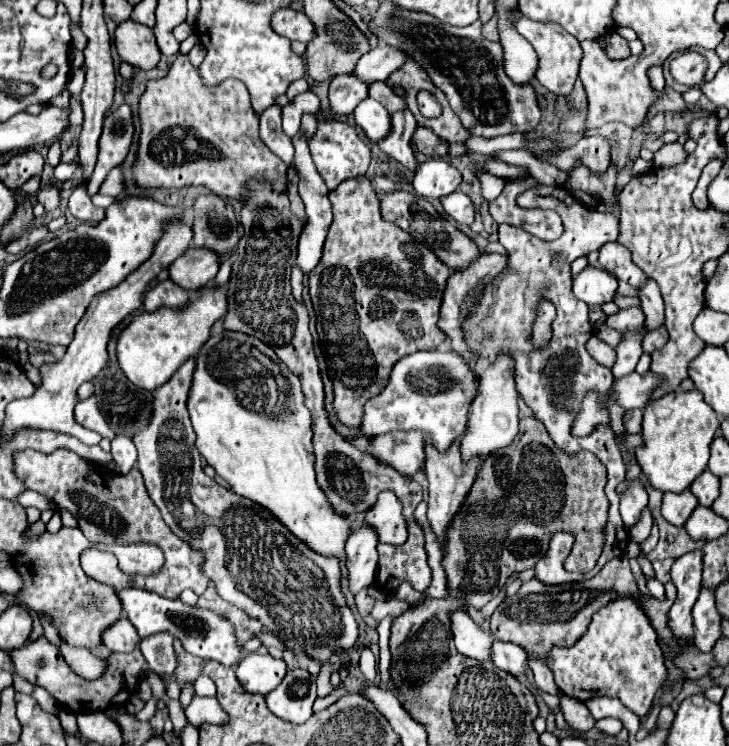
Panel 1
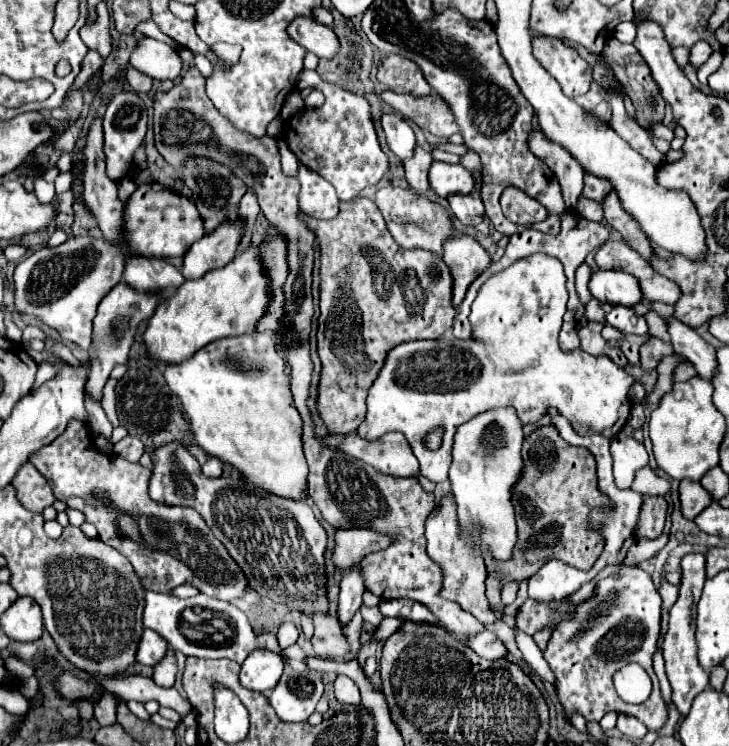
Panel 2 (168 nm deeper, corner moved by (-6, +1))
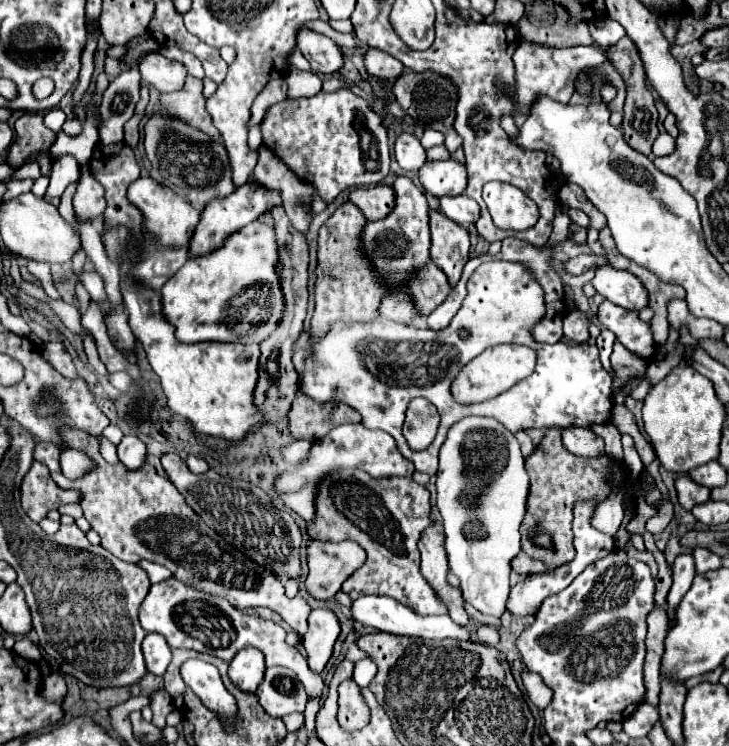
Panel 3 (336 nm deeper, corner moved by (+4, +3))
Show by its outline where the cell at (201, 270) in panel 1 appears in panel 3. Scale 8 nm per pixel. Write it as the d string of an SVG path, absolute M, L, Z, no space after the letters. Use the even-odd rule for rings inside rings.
M246 181L244 185L236 187L234 193L230 193L228 197L222 199L214 199L208 201L200 213L200 221L196 225L194 237L190 241L190 257L198 257L202 253L210 253L210 249L216 249L216 245L220 245L222 241L226 241L226 237L238 229L242 229L244 225L252 223L254 219L258 219L262 213L272 211L274 207L282 205L280 193L274 189L266 189L262 185L256 185L254 181Z

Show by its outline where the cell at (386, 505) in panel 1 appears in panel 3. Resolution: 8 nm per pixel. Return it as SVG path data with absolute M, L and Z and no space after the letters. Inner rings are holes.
M312 541L306 549L306 589L314 599L332 599L342 583L366 561L366 551L354 541Z

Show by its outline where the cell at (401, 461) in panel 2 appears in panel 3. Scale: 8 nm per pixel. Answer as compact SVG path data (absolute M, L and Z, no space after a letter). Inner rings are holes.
M356 423L356 425L340 425L340 427L332 429L326 437L314 441L308 459L298 467L280 473L274 479L274 489L280 493L284 505L288 509L292 509L294 513L298 513L306 521L306 525L310 525L314 521L318 485L328 475L332 475L340 469L346 469L346 467L362 469L374 479L394 477L394 475L412 475L414 473L414 465L410 461L406 461L402 457L402 453L398 453L394 439L388 433L372 431L372 429L366 429L362 423Z

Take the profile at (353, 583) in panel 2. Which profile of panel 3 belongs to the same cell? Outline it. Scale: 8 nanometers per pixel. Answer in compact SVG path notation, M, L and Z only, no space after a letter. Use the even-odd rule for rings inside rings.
M320 607L310 613L308 631L302 637L302 647L308 653L308 667L314 673L322 673L328 659L332 657L334 641L340 635L340 623L334 611Z

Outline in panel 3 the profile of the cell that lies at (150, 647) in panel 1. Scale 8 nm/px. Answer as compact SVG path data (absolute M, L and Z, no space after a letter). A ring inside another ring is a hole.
M156 691L152 697L150 697L150 701L152 701L152 713L154 713L154 719L152 719L152 723L154 725L158 725L160 729L164 729L166 727L166 715L174 709L172 707L172 699L170 699L170 695L166 693L166 691Z

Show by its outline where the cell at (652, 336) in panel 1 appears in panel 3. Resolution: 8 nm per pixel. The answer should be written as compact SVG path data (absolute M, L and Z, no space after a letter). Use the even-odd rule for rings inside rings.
M616 341L612 357L610 357L610 365L612 365L612 373L614 373L612 385L622 387L626 381L630 381L630 377L642 375L648 367L648 361L634 357L632 353L628 353L628 349L624 345L618 345L618 341Z

